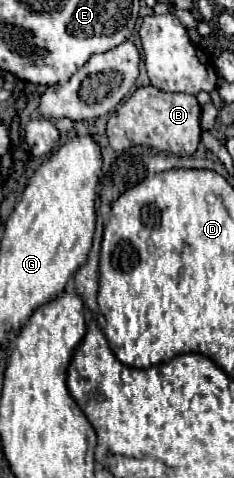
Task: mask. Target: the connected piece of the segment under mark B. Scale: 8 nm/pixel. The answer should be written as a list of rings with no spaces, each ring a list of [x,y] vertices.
[[[155,86],[135,88],[123,104],[111,112],[107,120],[107,138],[113,150],[123,152],[131,146],[151,146],[159,152],[187,156],[193,154],[201,142],[201,106],[191,94],[171,94]]]

